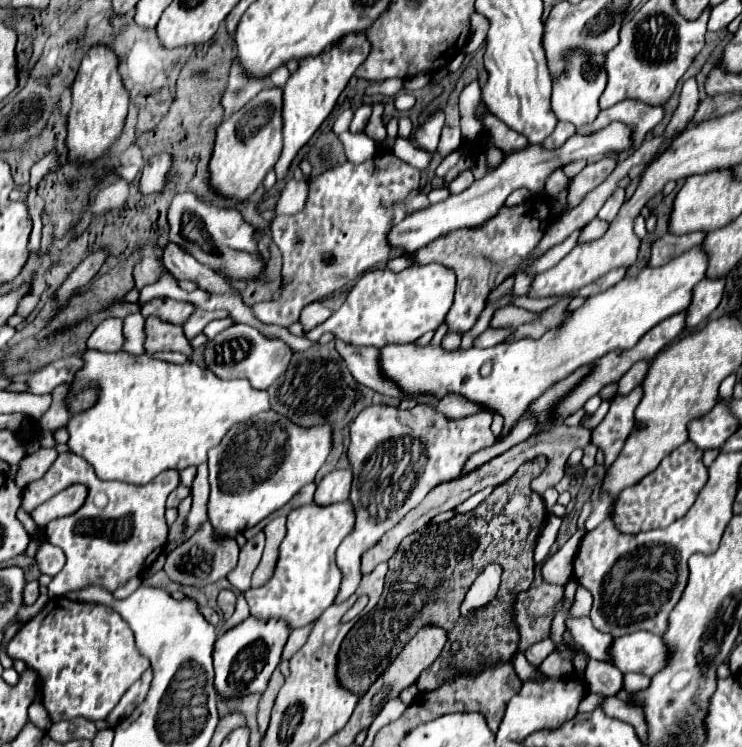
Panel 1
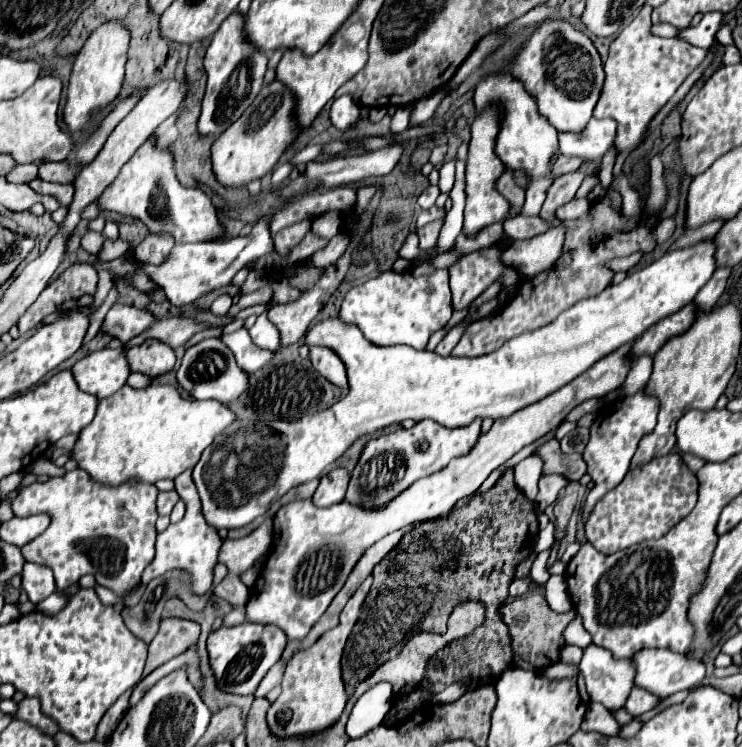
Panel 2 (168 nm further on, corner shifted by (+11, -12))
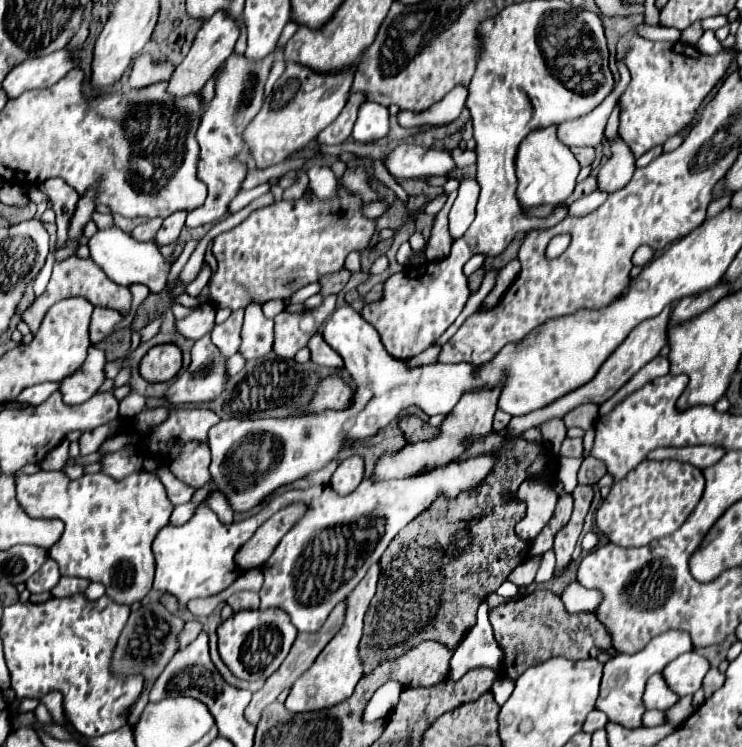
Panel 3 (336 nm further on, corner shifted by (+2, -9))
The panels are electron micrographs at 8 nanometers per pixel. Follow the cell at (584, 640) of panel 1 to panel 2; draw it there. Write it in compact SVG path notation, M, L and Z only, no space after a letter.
M597 644L583 648L579 672L585 678L591 700L601 702L607 710L621 708L635 686L631 660L615 660L605 648Z

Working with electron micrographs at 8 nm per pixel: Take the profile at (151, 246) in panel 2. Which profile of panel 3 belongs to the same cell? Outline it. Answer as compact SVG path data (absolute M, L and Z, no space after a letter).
M178 211L178 213L172 213L170 217L166 217L164 223L162 223L162 229L156 235L156 243L168 245L168 243L178 241L178 235L180 235L180 231L184 227L186 215L188 215L186 211Z

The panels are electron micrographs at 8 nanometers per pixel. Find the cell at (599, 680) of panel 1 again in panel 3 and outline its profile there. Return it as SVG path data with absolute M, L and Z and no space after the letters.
M646 711L644 713L644 725L646 727L656 727L666 723L666 713L664 711Z

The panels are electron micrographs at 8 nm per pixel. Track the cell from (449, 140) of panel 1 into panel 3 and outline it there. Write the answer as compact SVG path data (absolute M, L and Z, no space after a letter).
M454 149L452 157L454 157L454 161L456 161L458 167L468 167L468 165L476 163L474 149Z

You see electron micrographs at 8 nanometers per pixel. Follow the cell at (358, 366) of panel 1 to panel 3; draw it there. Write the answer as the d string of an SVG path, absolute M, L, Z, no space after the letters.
M320 331L312 335L312 339L308 341L308 349L310 349L312 361L318 365L324 365L330 369L340 369L344 365L342 357L338 357L338 353L334 353L334 349L330 349L330 345L326 345Z

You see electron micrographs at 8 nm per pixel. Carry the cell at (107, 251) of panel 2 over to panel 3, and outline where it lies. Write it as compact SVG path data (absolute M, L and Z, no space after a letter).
M148 219L132 231L132 237L138 241L152 241L156 237L160 225L162 225L162 219Z

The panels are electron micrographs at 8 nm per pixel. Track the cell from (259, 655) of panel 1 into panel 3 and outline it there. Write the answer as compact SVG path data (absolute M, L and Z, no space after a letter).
M240 609L218 627L218 651L228 669L244 681L260 681L270 667L270 675L282 665L292 643L296 627L282 609Z

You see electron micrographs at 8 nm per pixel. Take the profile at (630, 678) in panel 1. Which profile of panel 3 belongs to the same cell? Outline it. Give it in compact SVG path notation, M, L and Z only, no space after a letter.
M656 673L650 677L648 685L646 685L646 693L644 693L644 701L646 701L646 709L658 709L658 711L666 711L670 709L674 703L680 701L680 695L676 695L666 679L662 677L662 673Z

